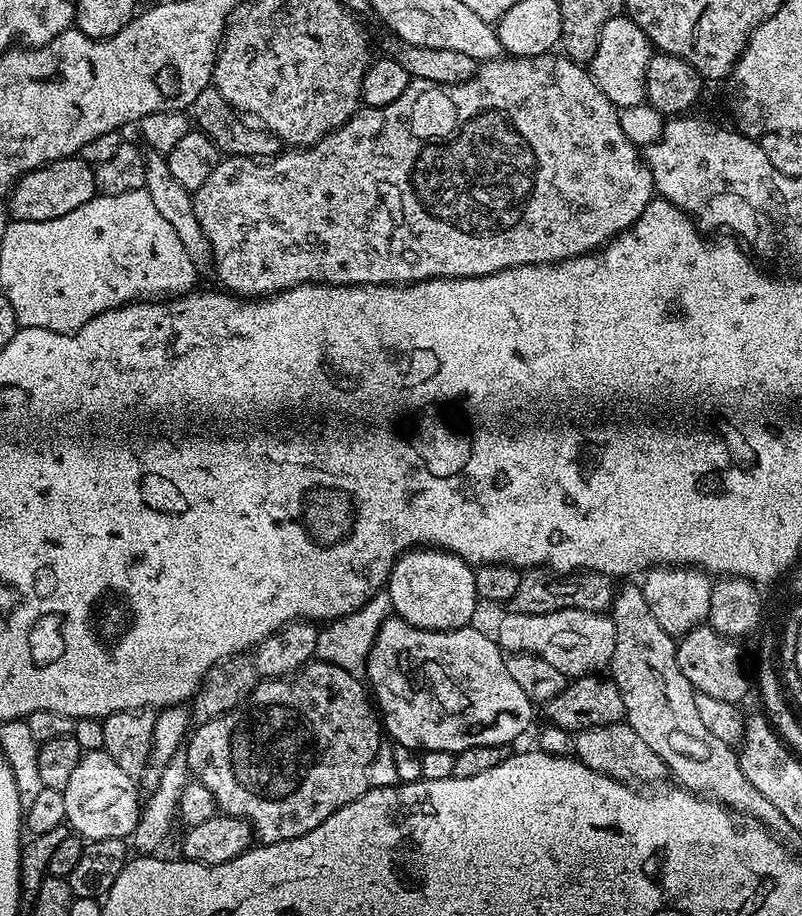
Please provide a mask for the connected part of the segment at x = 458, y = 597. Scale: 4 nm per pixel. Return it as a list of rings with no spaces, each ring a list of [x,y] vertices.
[[[431,546],[423,550],[409,550],[399,556],[388,575],[386,591],[392,603],[392,611],[399,619],[410,626],[431,632],[449,632],[455,628],[469,627],[478,605],[473,565],[453,552]]]

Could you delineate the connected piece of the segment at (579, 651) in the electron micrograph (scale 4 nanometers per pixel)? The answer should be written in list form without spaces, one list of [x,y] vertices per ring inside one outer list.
[[[562,610],[537,616],[521,612],[507,615],[501,618],[500,625],[494,631],[494,639],[505,653],[536,655],[567,678],[596,674],[611,665],[616,645],[616,622],[611,615],[582,610]]]

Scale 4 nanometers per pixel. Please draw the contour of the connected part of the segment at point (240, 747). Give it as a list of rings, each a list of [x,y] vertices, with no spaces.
[[[309,662],[291,678],[261,679],[254,691],[237,708],[222,714],[218,718],[208,720],[204,724],[196,724],[194,731],[187,737],[188,768],[193,772],[191,775],[194,780],[206,786],[210,790],[210,794],[214,794],[217,809],[223,815],[236,816],[238,819],[248,821],[251,824],[255,839],[260,844],[286,842],[290,838],[302,838],[302,834],[310,834],[310,830],[322,826],[322,822],[326,822],[326,818],[330,818],[330,814],[342,810],[342,806],[357,800],[370,787],[368,782],[370,762],[374,762],[376,751],[382,746],[382,740],[380,740],[382,724],[378,719],[377,709],[374,707],[365,685],[363,683],[360,685],[356,679],[357,677],[353,673],[342,670],[340,666],[323,662]]]

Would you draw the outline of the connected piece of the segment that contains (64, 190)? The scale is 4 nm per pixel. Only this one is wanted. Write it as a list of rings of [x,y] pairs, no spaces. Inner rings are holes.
[[[79,158],[55,160],[53,164],[43,164],[20,177],[8,193],[8,214],[12,220],[46,222],[50,218],[62,218],[70,210],[78,210],[97,195],[96,174],[93,165]]]

